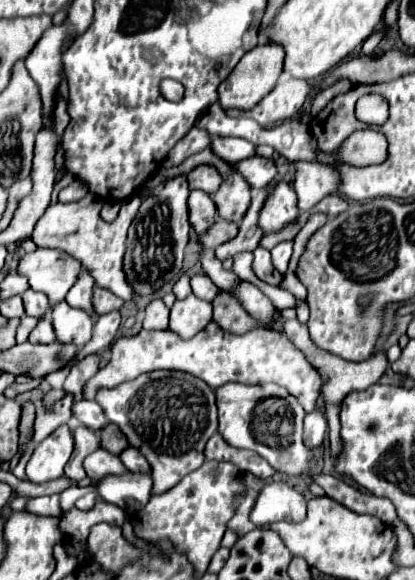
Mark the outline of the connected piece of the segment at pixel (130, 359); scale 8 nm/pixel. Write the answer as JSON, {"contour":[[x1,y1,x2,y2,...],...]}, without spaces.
{"contour":[[211,321,193,339,181,339,171,331,145,331,145,329,141,329,133,337,125,335,119,337,111,345,111,359,107,361,107,365,85,383,83,399,95,399,95,393,101,387,115,387,123,381,135,379,137,375,155,369,173,369,191,373,209,383,209,387,213,389,229,381,247,385,277,383,285,387,301,403,305,413,315,411,317,399,321,395,321,379,317,371,307,363,305,355,285,335,271,329,257,329,245,335,231,335]]}

